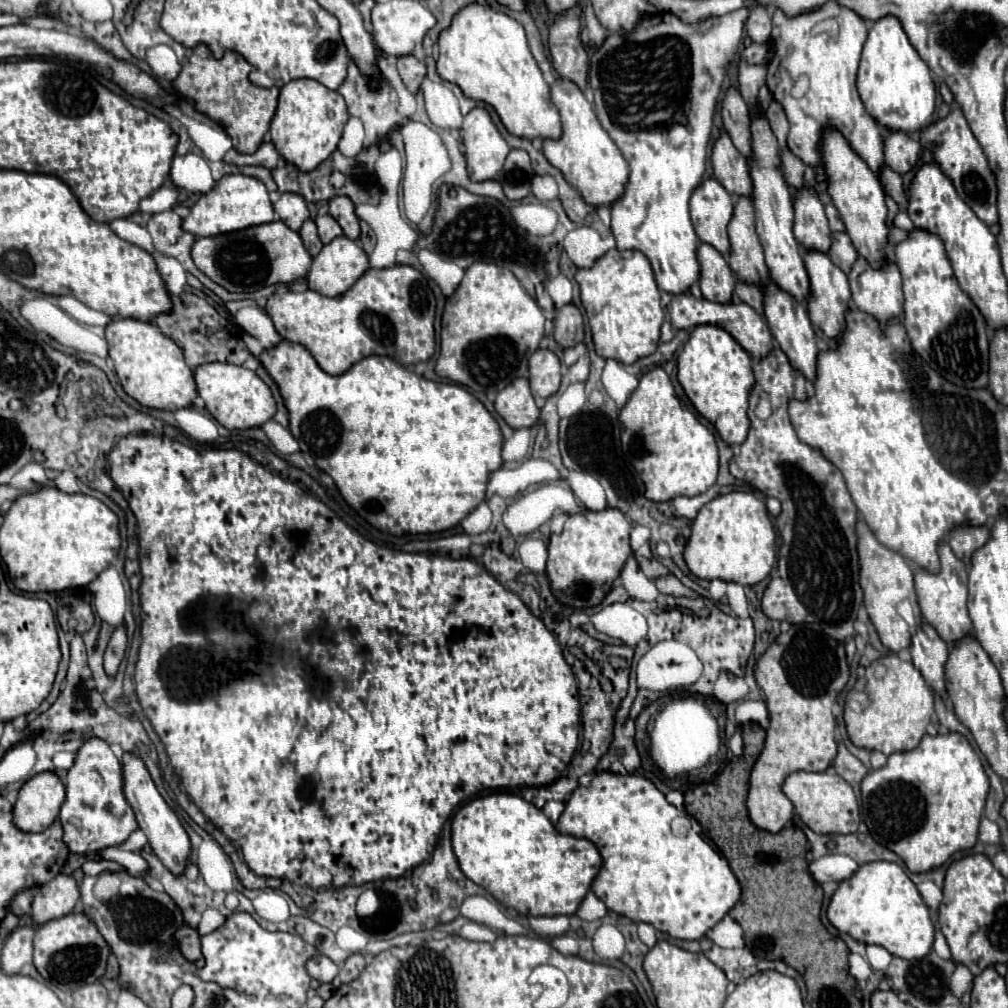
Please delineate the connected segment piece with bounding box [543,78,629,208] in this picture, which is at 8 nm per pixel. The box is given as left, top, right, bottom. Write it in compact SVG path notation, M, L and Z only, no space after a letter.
M557 78L551 84L551 100L559 110L563 132L559 140L551 138L543 140L545 158L563 172L567 182L571 182L571 186L575 186L583 194L587 204L595 208L601 204L611 206L611 202L615 202L615 198L623 194L623 186L627 184L627 174L629 174L627 160L621 156L619 148L609 138L609 134L601 128L591 102L585 100L583 92L575 82Z

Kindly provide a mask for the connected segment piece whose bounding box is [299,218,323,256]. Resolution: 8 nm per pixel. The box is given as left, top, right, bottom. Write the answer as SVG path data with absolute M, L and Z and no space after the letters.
M311 218L305 220L305 224L303 224L301 230L299 230L299 236L301 236L301 240L303 240L303 244L305 244L305 248L307 248L307 252L309 252L311 256L317 256L317 254L321 252L323 244L321 244L321 240L319 240L317 226L315 226L315 222L313 222Z

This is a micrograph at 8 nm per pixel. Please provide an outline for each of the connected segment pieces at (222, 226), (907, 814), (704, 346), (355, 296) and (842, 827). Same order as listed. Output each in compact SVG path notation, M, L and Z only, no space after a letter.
M231 174L231 176L223 176L209 194L199 198L199 202L191 208L191 214L183 220L183 230L195 234L197 238L203 238L203 236L217 236L217 234L243 230L247 226L259 226L271 222L273 218L275 212L265 184L251 176Z
M925 734L917 748L907 752L893 752L887 764L871 770L861 782L863 816L875 842L893 850L911 872L927 872L941 866L949 856L959 850L969 850L977 842L979 820L989 792L989 778L981 766L977 752L971 748L963 734Z
M701 324L697 326L689 340L685 342L685 346L681 348L681 352L677 354L677 378L685 390L685 394L689 396L689 400L693 402L693 406L699 410L701 416L705 416L721 434L721 438L727 444L741 444L747 438L749 432L749 418L747 418L747 398L749 398L749 390L753 386L753 374L751 374L751 356L741 348L741 344L721 326L713 326L713 324Z
M397 264L397 266L381 268L381 270L369 268L345 294L335 296L335 298L321 296L319 292L313 292L313 290L307 290L307 292L287 290L285 294L273 294L267 300L265 310L271 316L277 332L285 340L305 346L313 354L317 364L327 374L333 374L333 376L343 374L361 358L371 356L371 352L399 360L403 366L429 360L435 352L435 330L433 330L435 296L431 292L425 276L419 270L415 270L413 266Z
M833 770L825 772L793 772L783 784L785 796L793 802L799 818L815 834L853 834L859 828L859 804L853 788Z

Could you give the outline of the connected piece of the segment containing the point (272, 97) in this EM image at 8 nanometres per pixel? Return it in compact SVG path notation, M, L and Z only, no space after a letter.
M205 44L193 48L183 64L183 70L173 80L173 88L187 100L195 102L195 108L207 114L213 122L223 126L233 140L233 148L245 154L255 152L263 136L269 132L269 122L277 110L279 88L261 88L249 82L251 64L237 52L227 50L223 58L215 58Z

